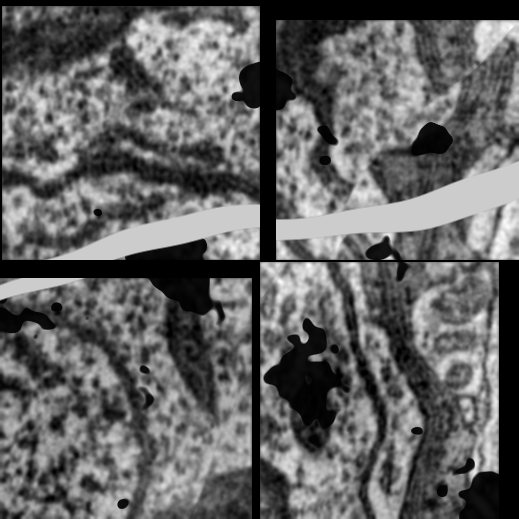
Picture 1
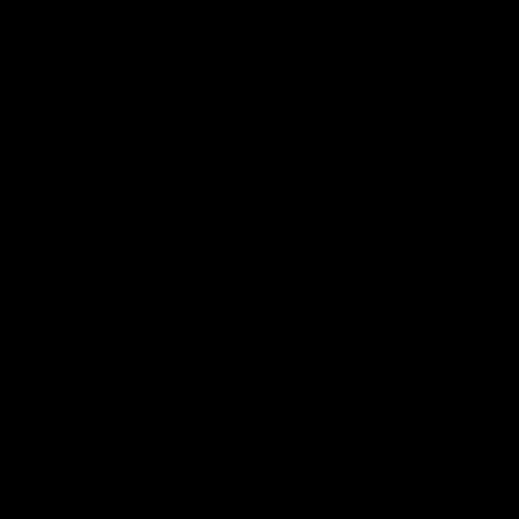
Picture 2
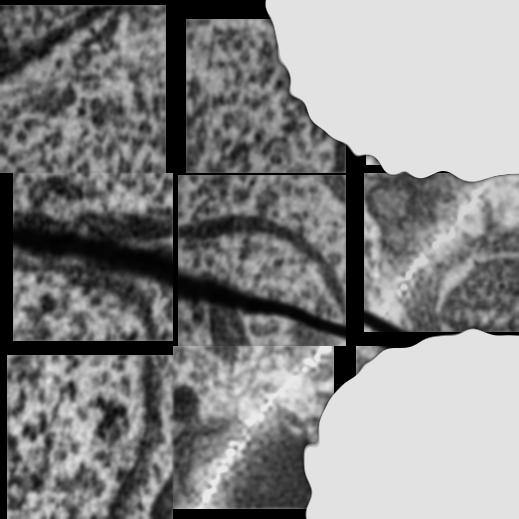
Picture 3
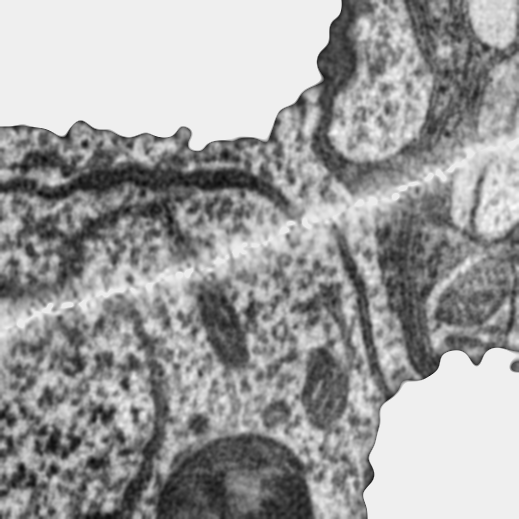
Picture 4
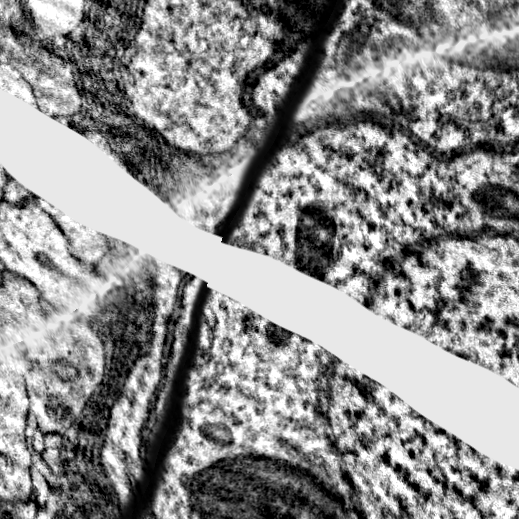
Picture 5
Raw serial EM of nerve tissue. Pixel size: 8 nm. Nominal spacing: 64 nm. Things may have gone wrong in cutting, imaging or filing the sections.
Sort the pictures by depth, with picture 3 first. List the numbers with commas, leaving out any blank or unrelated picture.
3, 4, 1, 5

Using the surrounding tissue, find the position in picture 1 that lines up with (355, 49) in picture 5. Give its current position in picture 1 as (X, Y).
(151, 87)

